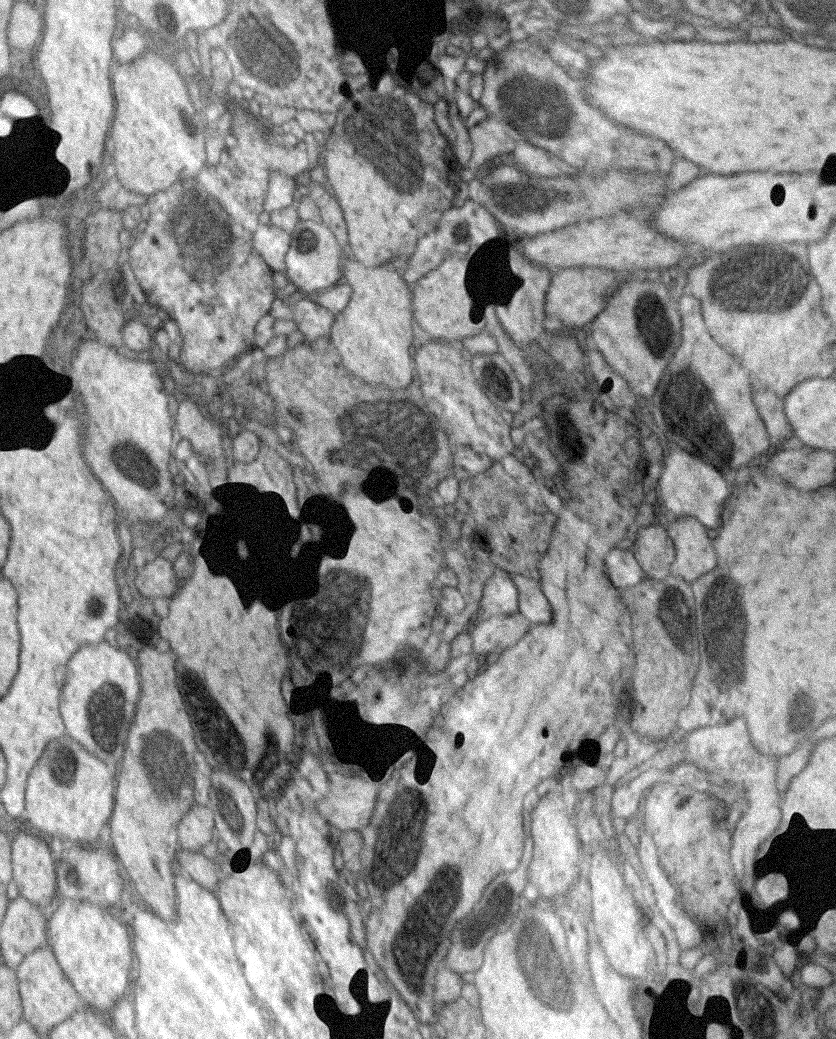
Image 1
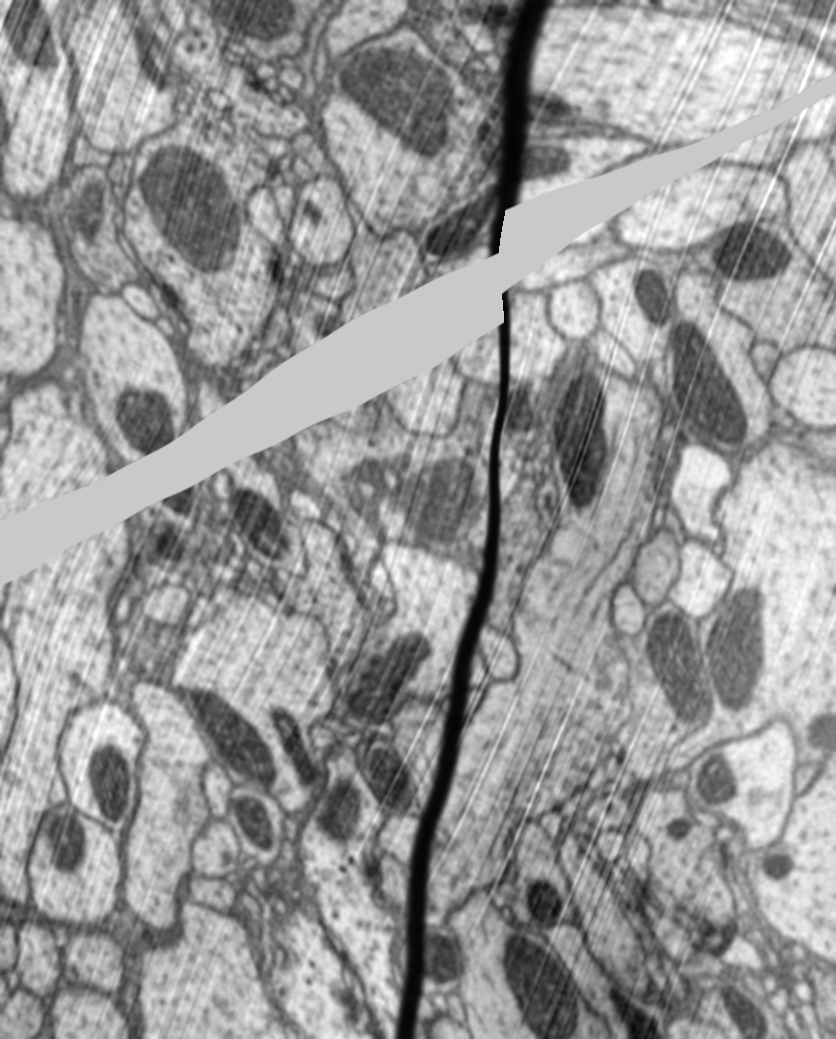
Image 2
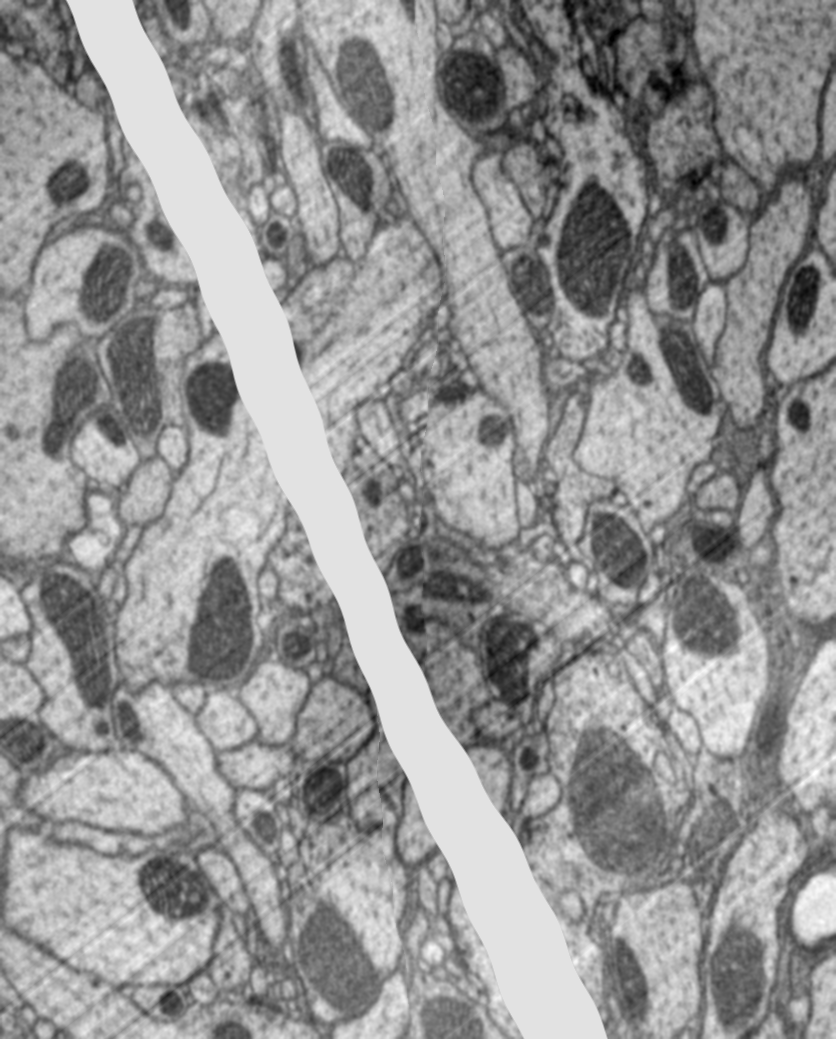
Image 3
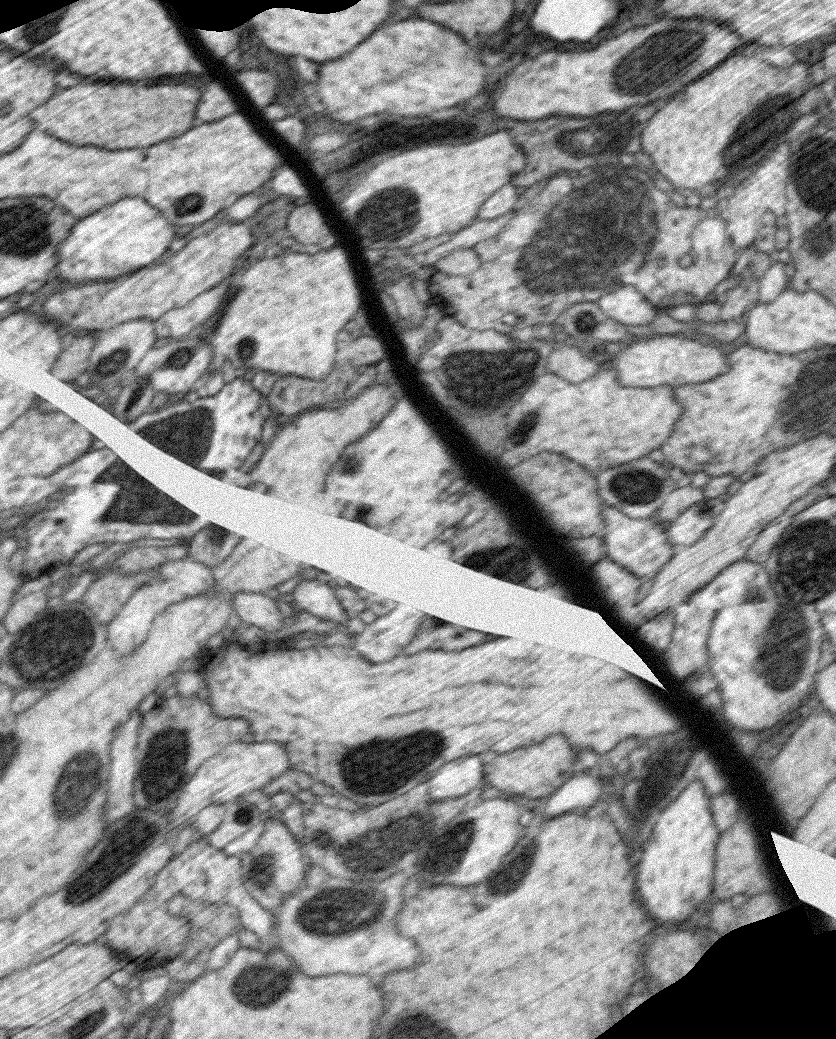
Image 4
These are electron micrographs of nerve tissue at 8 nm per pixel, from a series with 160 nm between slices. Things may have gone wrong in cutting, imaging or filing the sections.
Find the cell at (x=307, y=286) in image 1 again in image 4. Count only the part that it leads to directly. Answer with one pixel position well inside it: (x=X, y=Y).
(x=672, y=362)

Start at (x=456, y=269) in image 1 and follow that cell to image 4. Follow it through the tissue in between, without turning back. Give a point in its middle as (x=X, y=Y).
(x=547, y=495)

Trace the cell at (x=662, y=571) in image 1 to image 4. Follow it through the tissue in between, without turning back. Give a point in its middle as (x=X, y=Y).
(x=545, y=768)

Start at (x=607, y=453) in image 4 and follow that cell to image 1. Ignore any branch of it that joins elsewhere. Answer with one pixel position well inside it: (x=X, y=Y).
(x=373, y=335)

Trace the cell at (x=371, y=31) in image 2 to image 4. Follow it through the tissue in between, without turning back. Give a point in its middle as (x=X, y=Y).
(x=799, y=321)

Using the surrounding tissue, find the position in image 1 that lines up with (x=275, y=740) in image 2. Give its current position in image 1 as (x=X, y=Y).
(x=241, y=701)

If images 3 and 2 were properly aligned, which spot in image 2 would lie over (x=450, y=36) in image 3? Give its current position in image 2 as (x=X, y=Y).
(x=453, y=1008)

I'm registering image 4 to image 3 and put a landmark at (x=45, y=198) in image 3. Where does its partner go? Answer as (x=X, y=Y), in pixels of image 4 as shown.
(x=264, y=1001)

